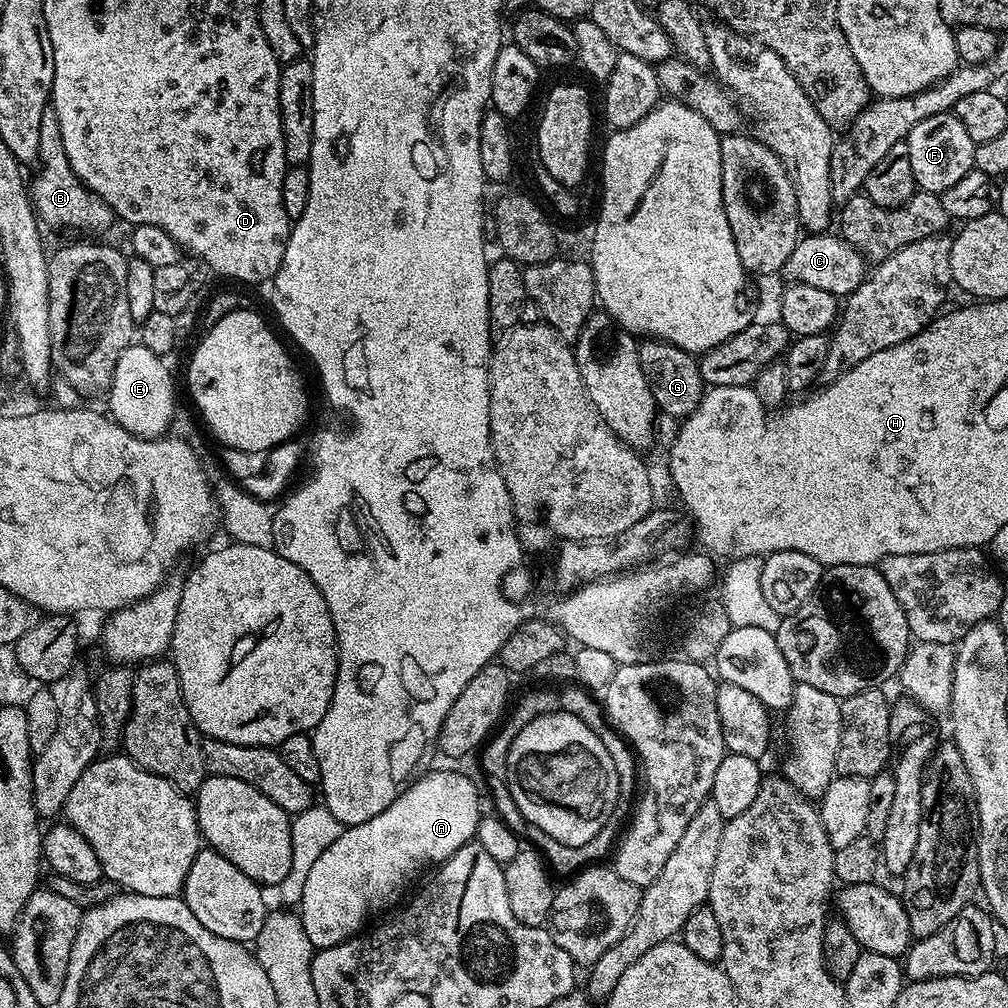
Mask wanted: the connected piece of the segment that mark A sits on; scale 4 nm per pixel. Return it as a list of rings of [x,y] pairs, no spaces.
[[[428,772],[421,780],[415,780],[401,791],[399,798],[386,806],[386,810],[382,810],[382,814],[370,818],[370,822],[345,827],[341,836],[315,859],[298,905],[300,921],[313,949],[329,948],[351,940],[365,927],[363,924],[368,916],[395,902],[396,895],[411,882],[415,872],[422,871],[427,864],[439,865],[462,846],[473,843],[482,815],[480,792],[475,782],[460,772]]]

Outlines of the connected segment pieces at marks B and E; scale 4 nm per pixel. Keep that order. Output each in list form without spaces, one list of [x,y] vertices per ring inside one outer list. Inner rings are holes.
[[[51,110],[42,114],[38,154],[40,159],[35,169],[36,177],[30,180],[32,207],[37,217],[45,225],[57,224],[60,228],[73,228],[76,232],[106,231],[114,221],[112,208],[106,206],[106,202],[102,202],[102,198],[98,198],[98,194],[94,194],[74,174],[70,158],[66,158],[66,146],[62,146],[62,130],[58,130],[58,118]]]
[[[133,342],[128,349],[118,358],[118,366],[114,366],[114,378],[106,399],[112,409],[110,415],[117,424],[122,425],[130,434],[141,436],[143,440],[155,440],[167,433],[172,424],[172,415],[176,412],[176,388],[172,385],[172,376],[163,364],[162,356],[148,350],[140,342]]]

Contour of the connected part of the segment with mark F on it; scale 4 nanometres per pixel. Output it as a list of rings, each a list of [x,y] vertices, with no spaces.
[[[955,111],[934,114],[930,118],[922,118],[914,130],[910,130],[907,138],[910,150],[910,167],[914,169],[914,182],[921,192],[937,194],[950,190],[954,182],[966,178],[966,174],[976,167],[974,154],[976,144],[966,134],[962,122],[958,122]]]

